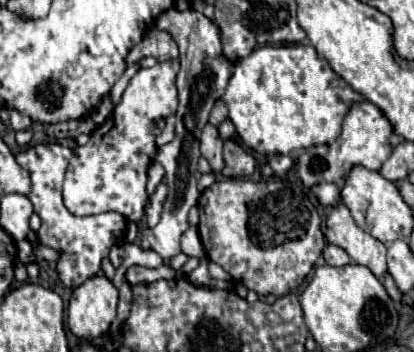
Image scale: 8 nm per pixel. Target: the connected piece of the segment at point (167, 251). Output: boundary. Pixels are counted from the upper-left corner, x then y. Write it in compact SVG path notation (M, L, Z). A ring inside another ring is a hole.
M200 16L196 24L196 38L194 38L194 52L190 62L182 64L182 70L178 74L178 96L180 106L176 112L176 136L172 142L158 148L156 162L160 162L166 170L166 186L168 186L168 198L166 208L160 214L160 222L154 228L142 228L140 230L140 246L146 250L156 250L164 264L170 262L176 254L180 254L180 236L188 228L188 210L196 206L200 192L196 188L196 164L200 158L198 150L198 138L196 134L202 132L204 124L208 122L208 114L214 106L214 102L224 94L228 78L232 74L230 60L222 54L220 48L220 34L212 20L206 16Z

